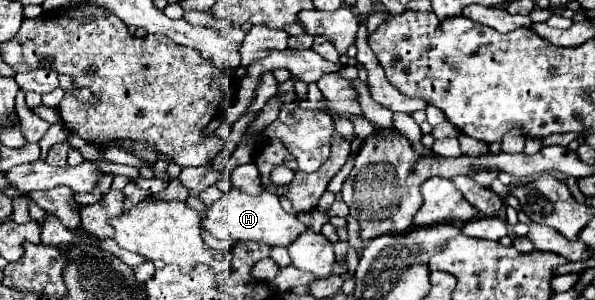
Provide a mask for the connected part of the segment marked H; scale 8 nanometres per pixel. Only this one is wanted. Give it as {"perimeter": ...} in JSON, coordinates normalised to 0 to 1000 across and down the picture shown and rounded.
{"perimeter":[[[390,623],[376,657],[370,657],[363,677],[356,677],[350,690],[346,723],[339,730],[339,750],[346,770],[353,770],[360,790],[366,797],[393,797],[393,803],[444,803],[450,817],[471,817],[481,823],[487,817],[494,797],[501,797],[501,783],[508,783],[508,770],[514,770],[518,757],[494,717],[484,717],[467,657],[444,637],[434,657],[424,657],[417,643],[400,637],[397,623]]]}

